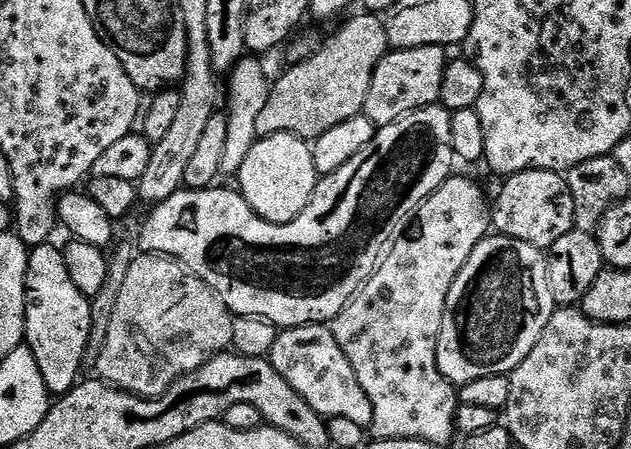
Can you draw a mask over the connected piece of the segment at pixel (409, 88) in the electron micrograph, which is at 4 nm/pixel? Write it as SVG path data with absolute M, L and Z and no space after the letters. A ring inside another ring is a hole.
M444 45L394 49L386 53L379 67L375 67L375 75L371 75L363 115L371 119L378 129L382 129L423 107L438 104L447 64L445 53L447 49Z

